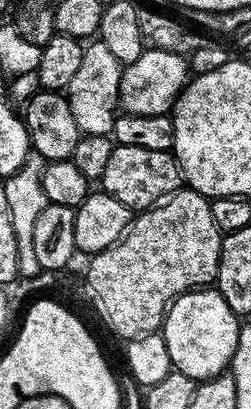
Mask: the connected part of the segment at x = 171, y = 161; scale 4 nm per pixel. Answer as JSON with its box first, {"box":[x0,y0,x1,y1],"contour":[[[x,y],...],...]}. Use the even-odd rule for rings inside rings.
{"box":[99,144,182,213],"contour":[[[117,144],[111,150],[107,168],[99,179],[100,191],[111,194],[111,198],[119,198],[119,202],[133,209],[134,213],[153,207],[172,192],[176,192],[182,184],[181,168],[177,165],[177,158],[172,151],[146,150],[144,146],[122,144]]]}

